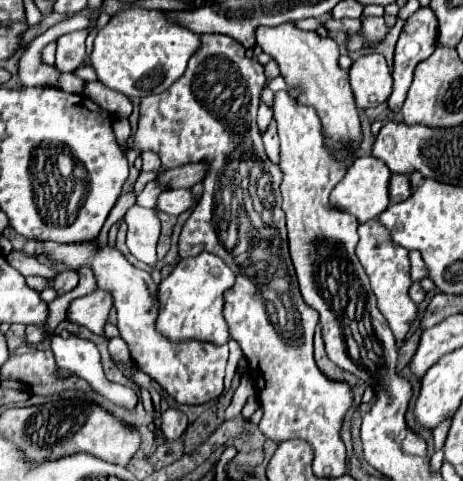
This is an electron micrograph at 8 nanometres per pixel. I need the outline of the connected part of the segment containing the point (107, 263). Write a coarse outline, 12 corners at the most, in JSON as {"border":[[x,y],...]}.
{"border":[[45,243],[115,295],[139,371],[177,403],[221,395],[227,345],[169,341],[147,271],[109,245]]}

